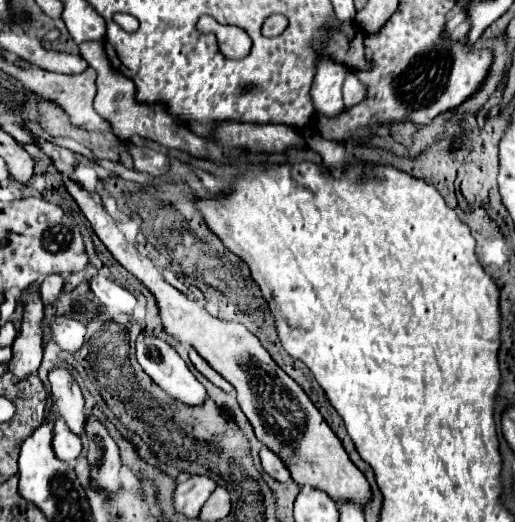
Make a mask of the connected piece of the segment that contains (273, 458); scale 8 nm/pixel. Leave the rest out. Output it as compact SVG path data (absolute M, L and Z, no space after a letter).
M262 446L260 452L258 452L258 456L260 456L260 462L262 462L264 472L270 474L274 480L278 480L278 482L288 482L290 480L286 466L282 464L282 460L274 452L270 452L268 448Z

